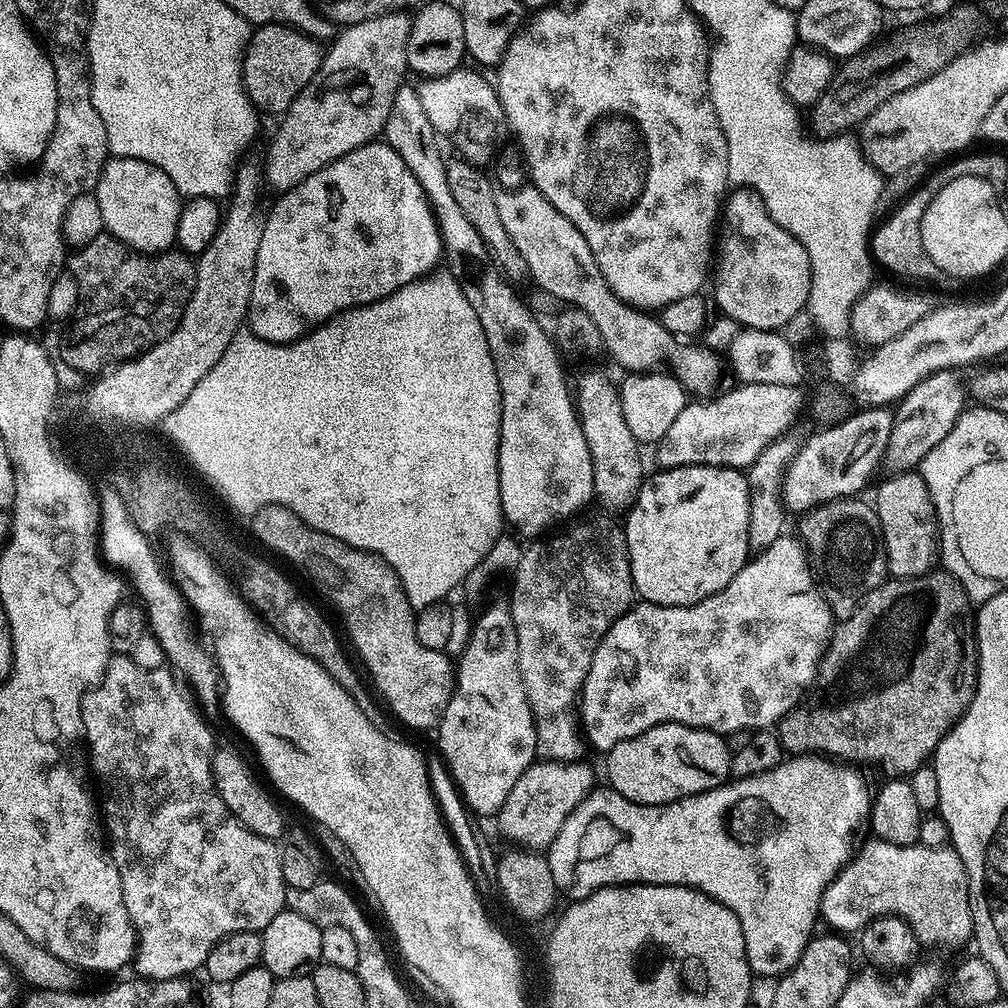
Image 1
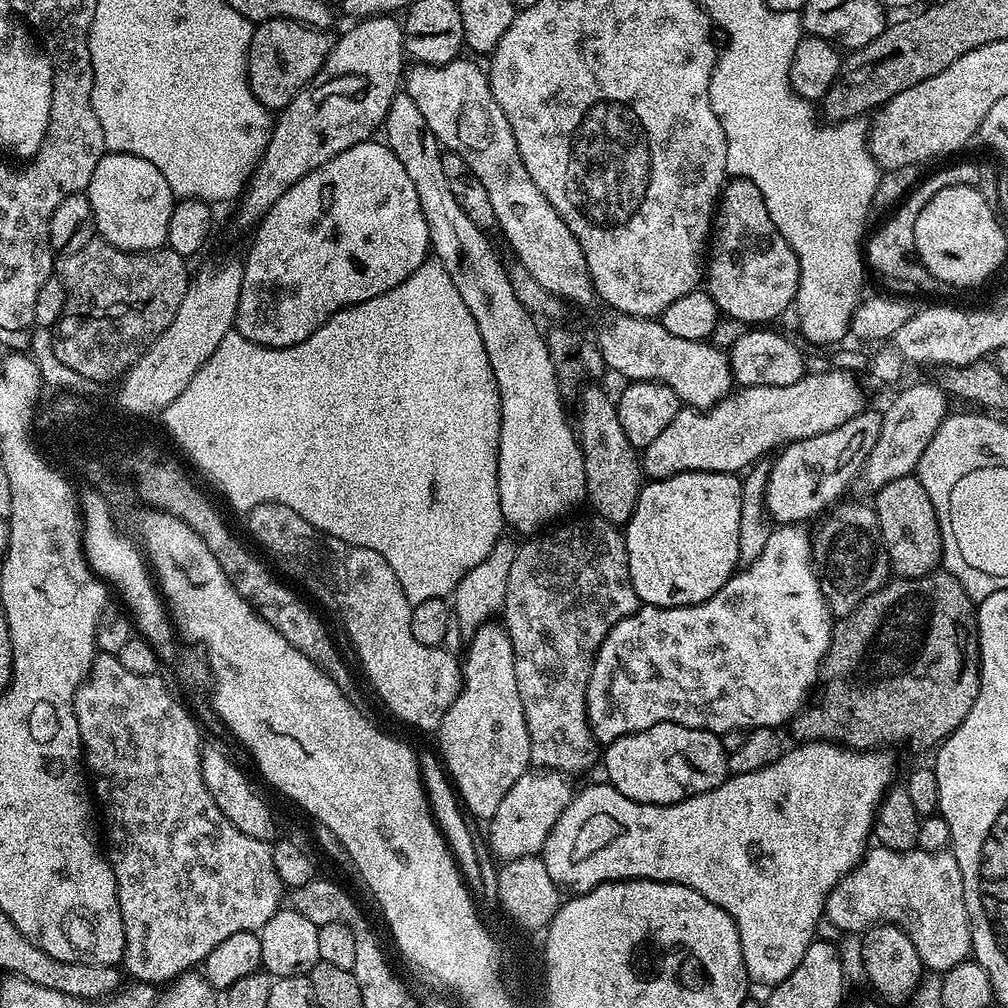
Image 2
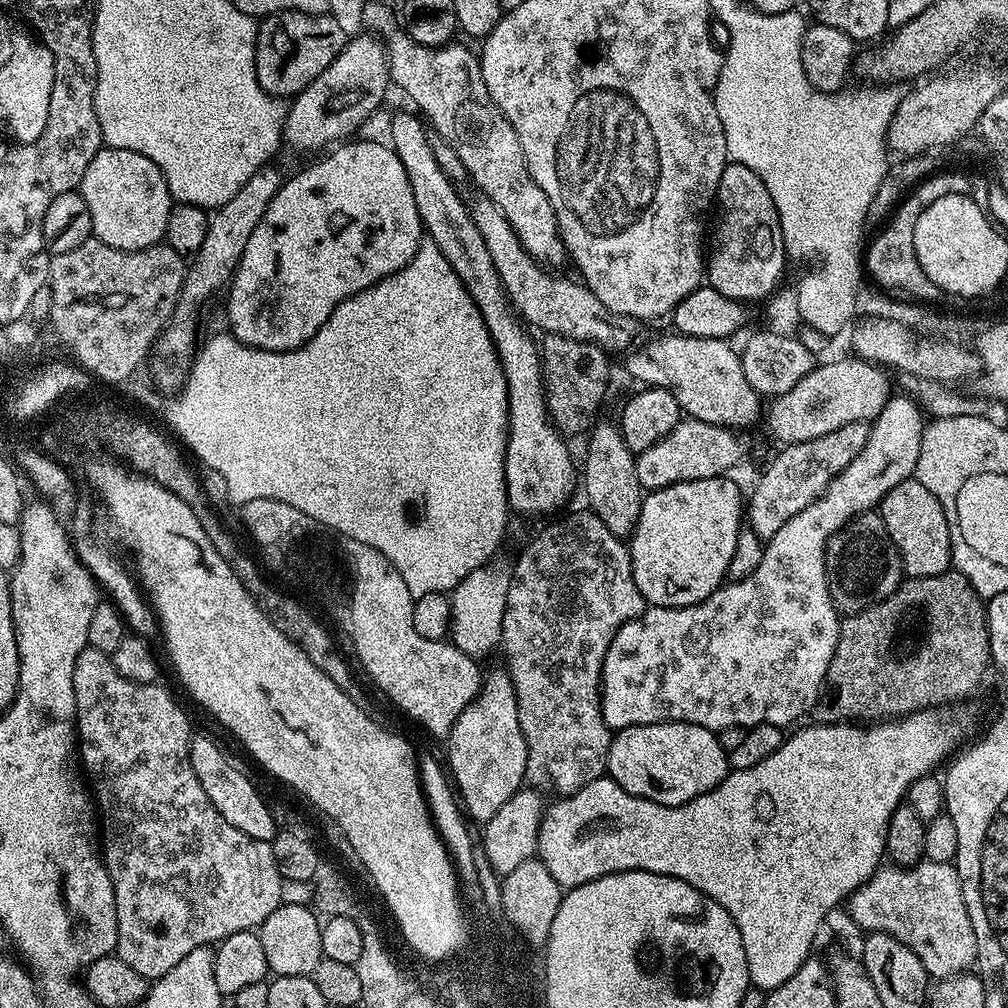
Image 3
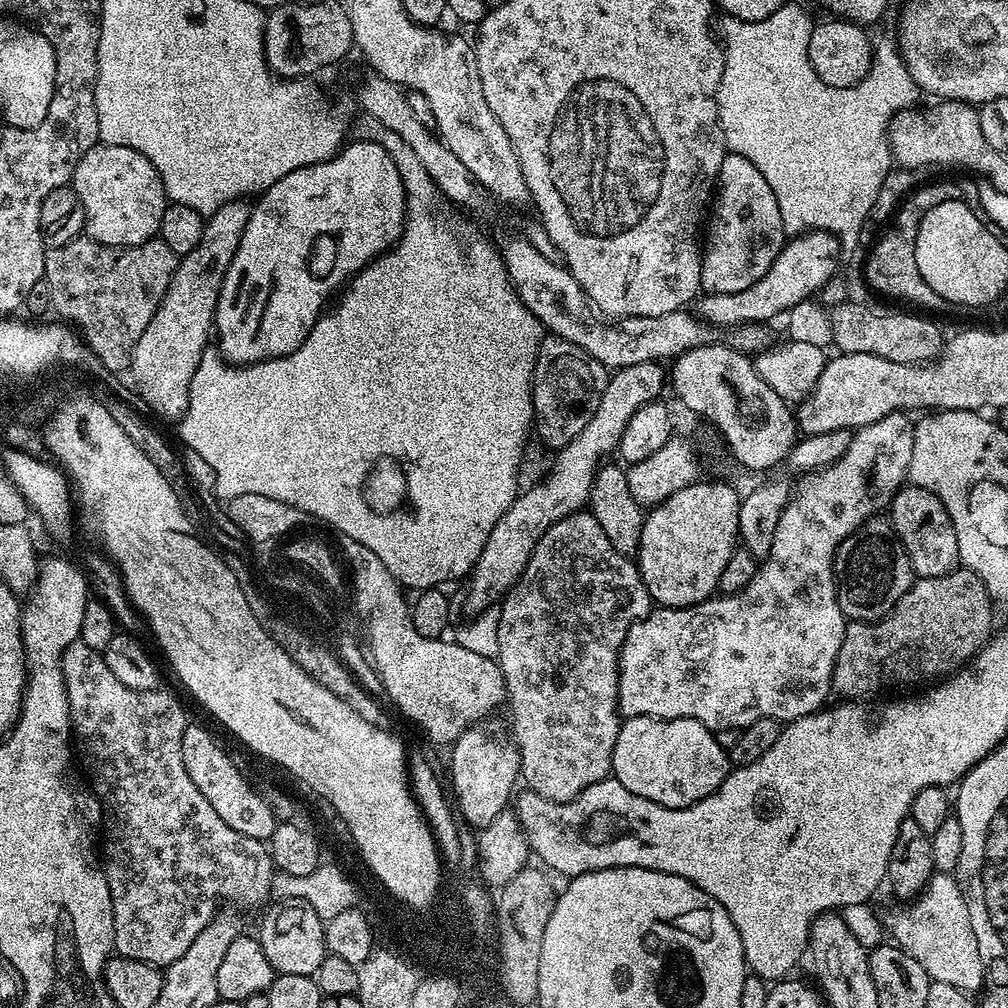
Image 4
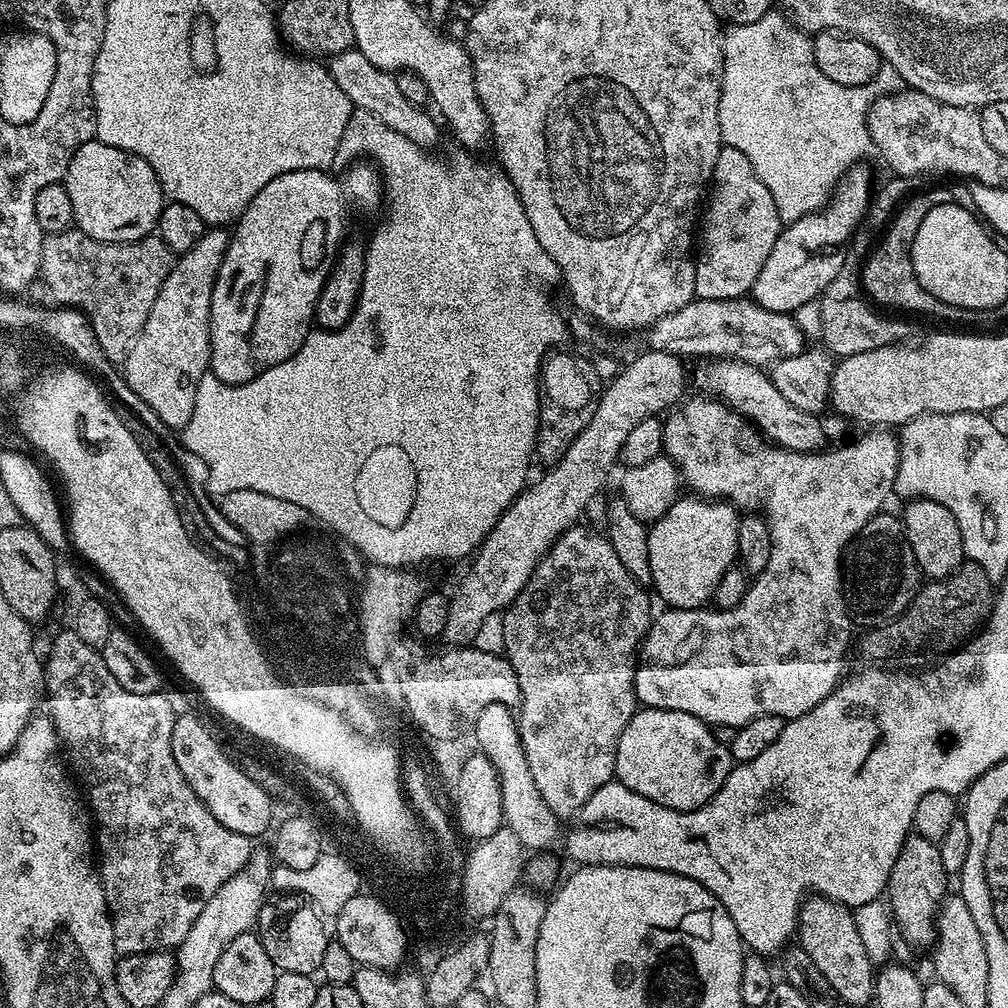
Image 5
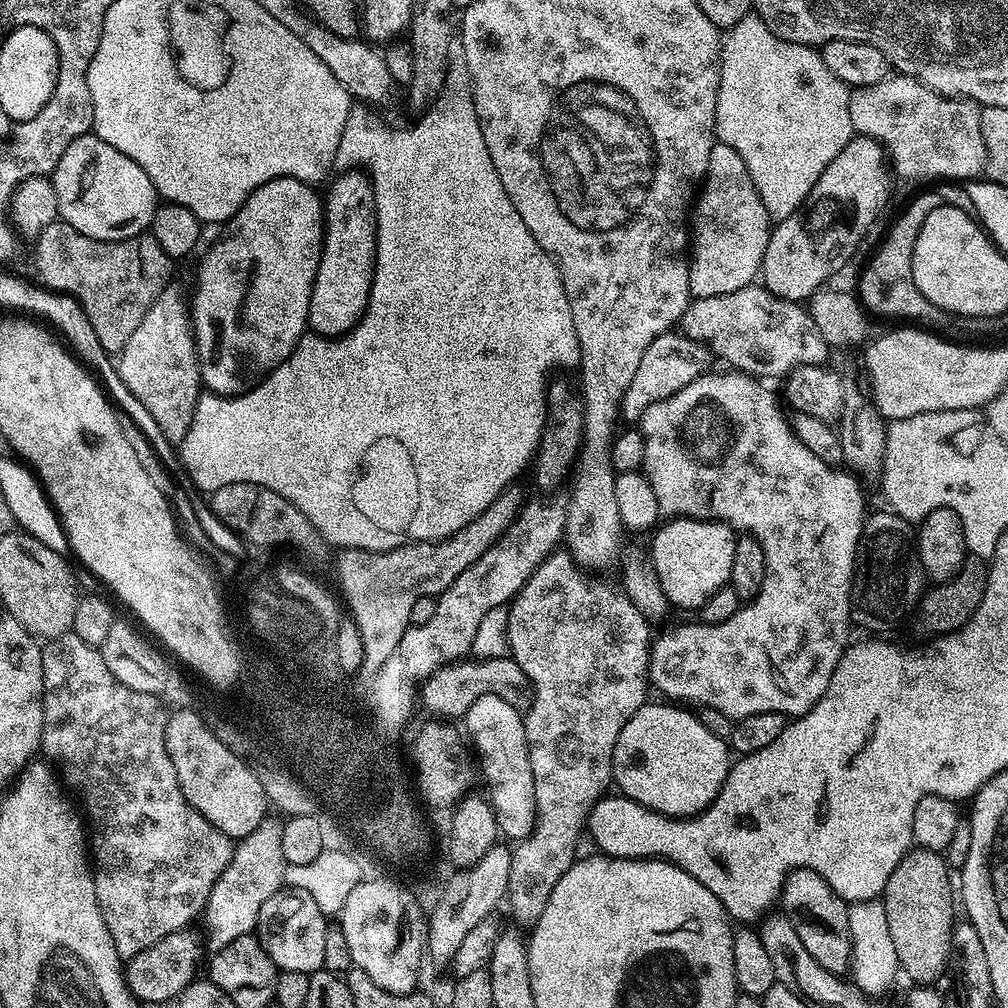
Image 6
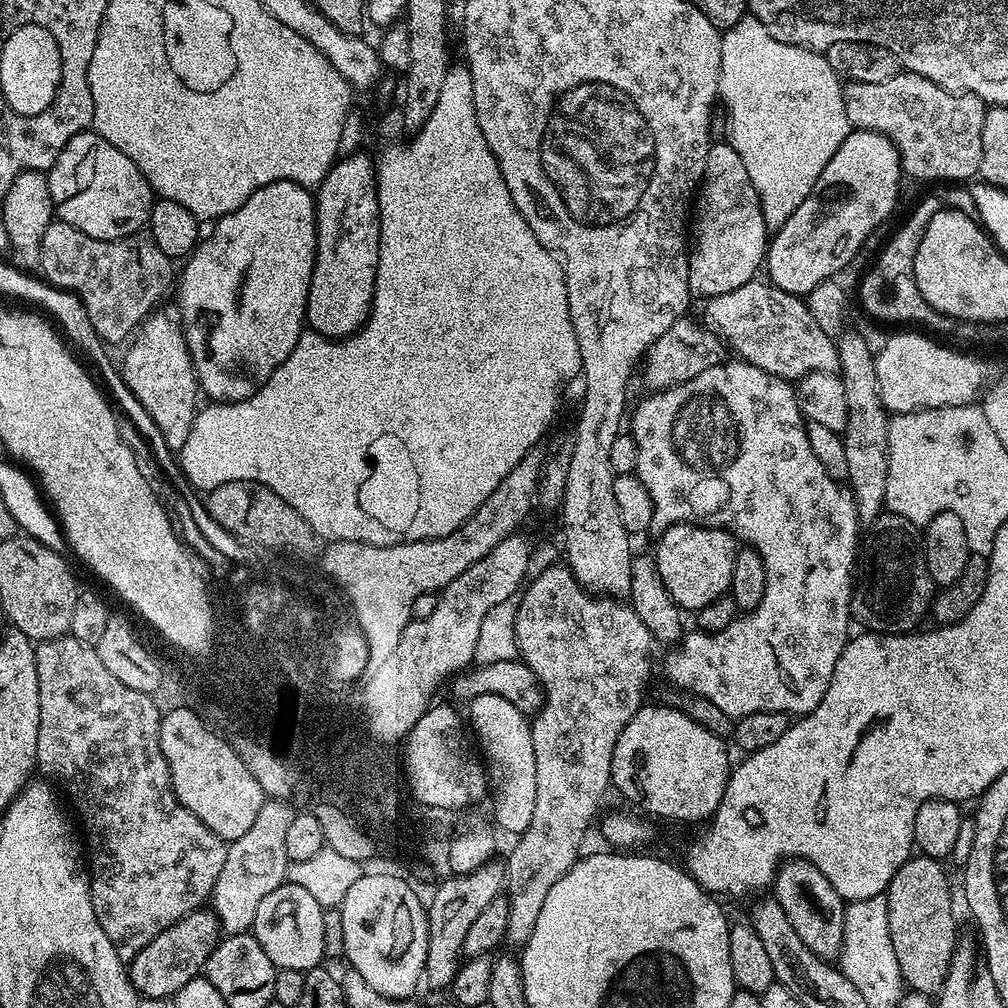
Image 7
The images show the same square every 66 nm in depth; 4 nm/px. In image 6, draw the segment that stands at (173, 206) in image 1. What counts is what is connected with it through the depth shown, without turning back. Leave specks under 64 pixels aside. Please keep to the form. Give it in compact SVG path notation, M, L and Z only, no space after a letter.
M95 134L74 138L50 179L57 194L59 219L86 238L125 240L143 236L151 229L158 207L154 182L134 158L126 158L122 150L114 150L110 142L102 142Z

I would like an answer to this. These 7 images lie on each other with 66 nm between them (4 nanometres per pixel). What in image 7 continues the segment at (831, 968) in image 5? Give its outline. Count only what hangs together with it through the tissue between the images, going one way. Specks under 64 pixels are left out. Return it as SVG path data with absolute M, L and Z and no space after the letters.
M788 858L776 869L774 881L774 899L782 910L786 910L786 918L790 918L790 926L798 933L798 938L810 946L810 950L818 958L829 962L839 957L844 947L844 909L845 901L830 886L826 874L818 870L809 860Z

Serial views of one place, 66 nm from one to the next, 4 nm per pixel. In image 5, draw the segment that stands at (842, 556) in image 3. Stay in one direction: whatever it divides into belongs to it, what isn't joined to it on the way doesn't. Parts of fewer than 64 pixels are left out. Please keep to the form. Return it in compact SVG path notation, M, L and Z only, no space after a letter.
M884 510L862 526L844 554L842 587L849 613L857 625L884 626L908 609L922 587L922 573L899 515L891 516Z

